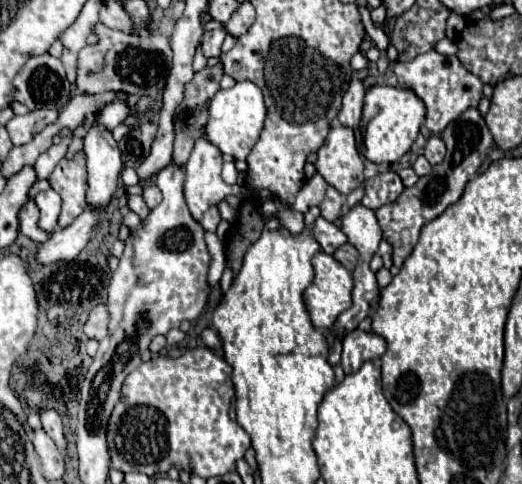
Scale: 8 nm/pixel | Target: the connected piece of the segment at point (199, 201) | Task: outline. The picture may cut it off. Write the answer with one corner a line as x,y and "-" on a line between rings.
200,138
190,154
190,160
186,162
186,180
184,180
184,198
186,198
186,204
188,204
188,210
192,214
194,220
202,220
204,212
218,204
220,200
224,200
226,196
234,195
241,200
246,200
250,197
266,198
273,196
268,190
261,190
252,194
246,187
235,185
228,185
222,178
220,178
220,172
222,172
222,154
220,150
216,150
216,146
212,146
210,142
204,142
204,138

